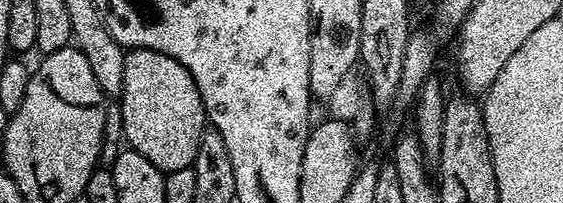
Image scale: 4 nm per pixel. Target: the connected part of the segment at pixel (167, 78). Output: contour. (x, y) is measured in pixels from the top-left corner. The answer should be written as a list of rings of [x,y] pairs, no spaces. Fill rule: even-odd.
[[[131,49],[125,54],[123,63],[123,87],[119,98],[121,108],[123,141],[130,149],[134,149],[143,159],[147,159],[162,173],[188,169],[193,164],[199,151],[199,139],[205,134],[207,118],[205,108],[199,95],[199,87],[195,87],[195,79],[171,55],[163,55],[150,49]]]

